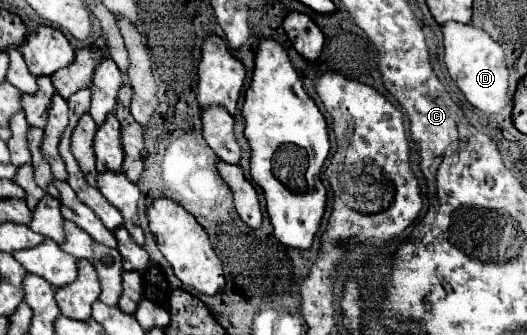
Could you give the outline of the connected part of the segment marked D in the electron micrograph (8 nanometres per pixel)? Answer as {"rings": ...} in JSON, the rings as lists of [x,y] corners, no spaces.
{"rings":[[[446,22],[442,26],[442,34],[444,34],[444,62],[456,86],[462,90],[462,94],[474,108],[488,114],[498,114],[500,108],[506,106],[506,90],[508,90],[508,68],[500,44],[496,44],[484,30],[472,24]]]}

